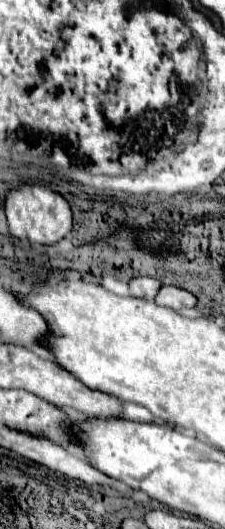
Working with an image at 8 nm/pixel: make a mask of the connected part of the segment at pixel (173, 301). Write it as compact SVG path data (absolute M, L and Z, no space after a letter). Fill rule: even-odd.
M162 286L162 290L154 298L154 302L160 306L166 306L166 308L172 308L172 310L184 310L184 308L194 308L198 300L188 290L182 290L176 286Z

